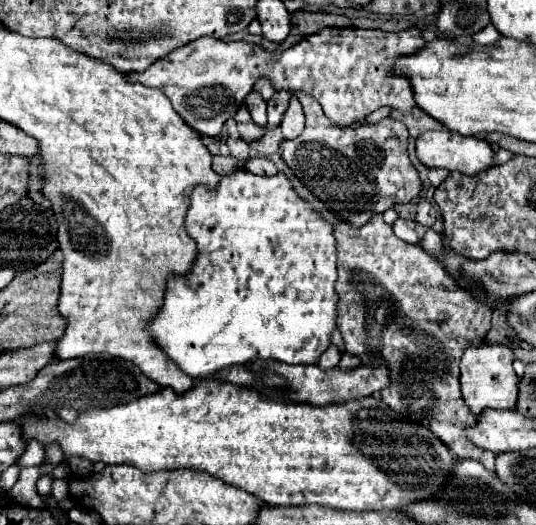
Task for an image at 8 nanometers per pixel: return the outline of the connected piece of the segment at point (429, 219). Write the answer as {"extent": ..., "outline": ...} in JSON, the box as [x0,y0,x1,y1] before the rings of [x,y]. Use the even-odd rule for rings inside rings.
{"extent":[415,201,438,228],"outline":[[[421,201],[419,203],[419,209],[417,209],[415,217],[416,222],[430,228],[436,222],[437,217],[438,212],[430,202]]]}

